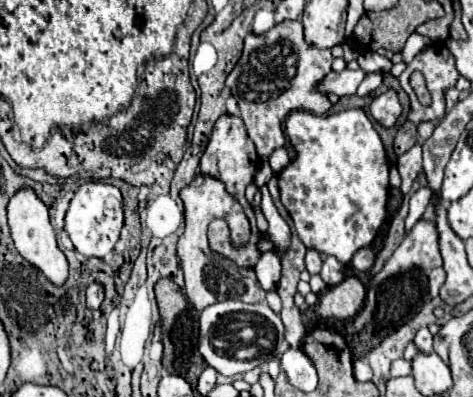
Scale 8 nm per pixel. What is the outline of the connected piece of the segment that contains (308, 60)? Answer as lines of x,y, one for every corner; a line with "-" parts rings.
296,20
276,24
262,36
246,36
242,58
228,74
226,84
232,90
232,96
238,100
242,120
262,160
268,160
276,148
286,144
278,138
284,138
282,124
288,118
288,114
304,110
322,116
332,108
330,100
314,90
314,84
320,82
332,70
330,64
330,50
316,50
308,46
302,36
302,26

